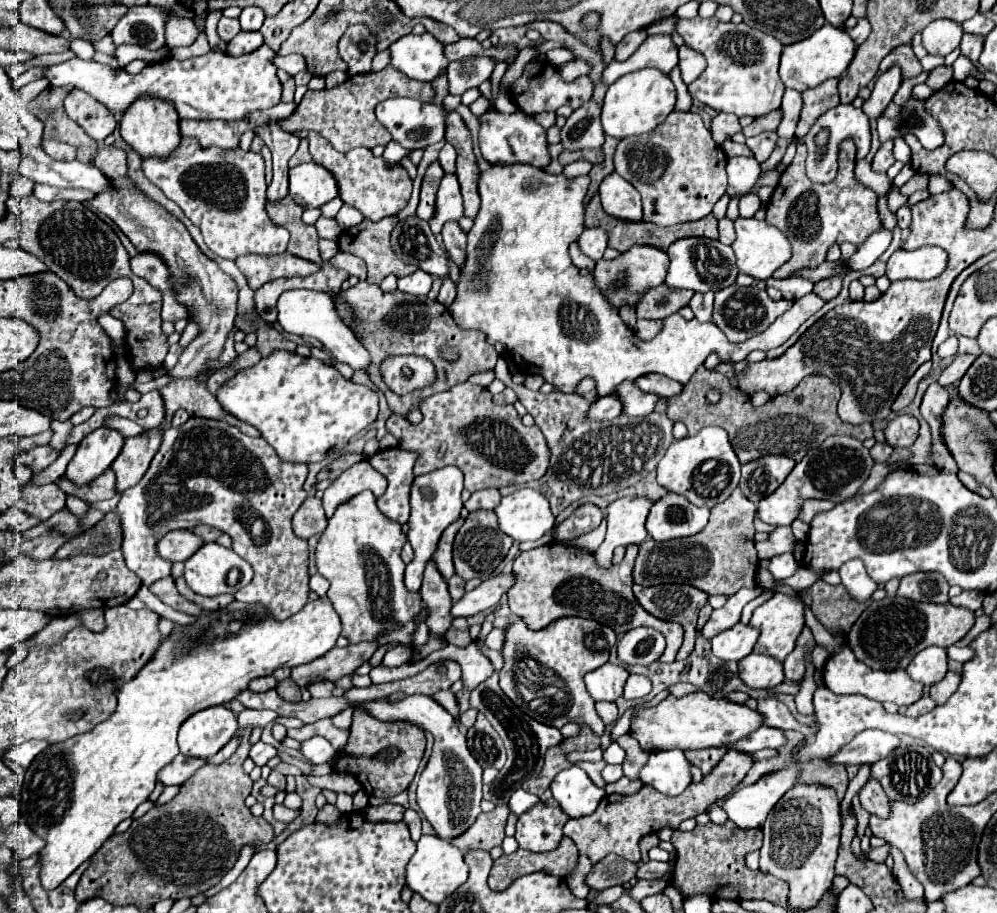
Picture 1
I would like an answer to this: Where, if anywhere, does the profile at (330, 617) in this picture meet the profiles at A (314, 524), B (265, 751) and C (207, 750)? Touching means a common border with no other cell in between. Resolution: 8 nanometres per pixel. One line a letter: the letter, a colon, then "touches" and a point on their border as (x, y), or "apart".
A: apart
B: apart
C: touches (189, 717)

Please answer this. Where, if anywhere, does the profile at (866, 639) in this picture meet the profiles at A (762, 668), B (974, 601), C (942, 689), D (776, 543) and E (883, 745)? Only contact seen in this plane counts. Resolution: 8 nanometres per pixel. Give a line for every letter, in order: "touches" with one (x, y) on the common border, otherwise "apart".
A: apart
B: touches (962, 606)
C: apart
D: apart
E: apart

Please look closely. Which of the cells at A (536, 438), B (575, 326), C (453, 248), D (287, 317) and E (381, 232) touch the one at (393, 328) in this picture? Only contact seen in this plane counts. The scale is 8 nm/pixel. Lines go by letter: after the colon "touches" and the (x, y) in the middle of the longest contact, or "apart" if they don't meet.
A: touches (440, 391)
B: touches (468, 328)
C: apart
D: touches (366, 351)
E: touches (371, 283)

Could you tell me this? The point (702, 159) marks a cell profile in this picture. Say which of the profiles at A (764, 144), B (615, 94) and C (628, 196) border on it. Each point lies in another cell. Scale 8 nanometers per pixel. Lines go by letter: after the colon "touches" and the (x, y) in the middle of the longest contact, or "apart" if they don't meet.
A: apart
B: touches (652, 130)
C: touches (635, 188)

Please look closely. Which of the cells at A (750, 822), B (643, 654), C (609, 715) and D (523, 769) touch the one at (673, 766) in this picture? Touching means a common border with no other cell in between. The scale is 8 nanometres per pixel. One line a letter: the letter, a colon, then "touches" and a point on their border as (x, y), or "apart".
A: apart
B: apart
C: apart
D: apart

